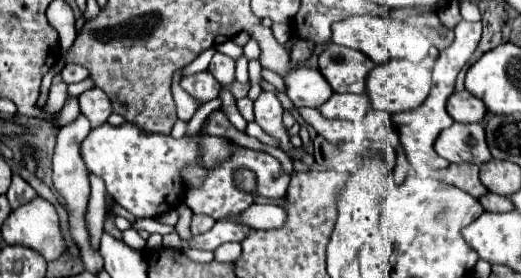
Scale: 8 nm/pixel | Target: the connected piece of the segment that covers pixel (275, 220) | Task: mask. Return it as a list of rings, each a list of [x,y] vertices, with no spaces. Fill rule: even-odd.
[[[253,203],[241,215],[243,215],[241,221],[253,229],[281,229],[281,225],[285,225],[287,221],[287,211],[279,205]]]

